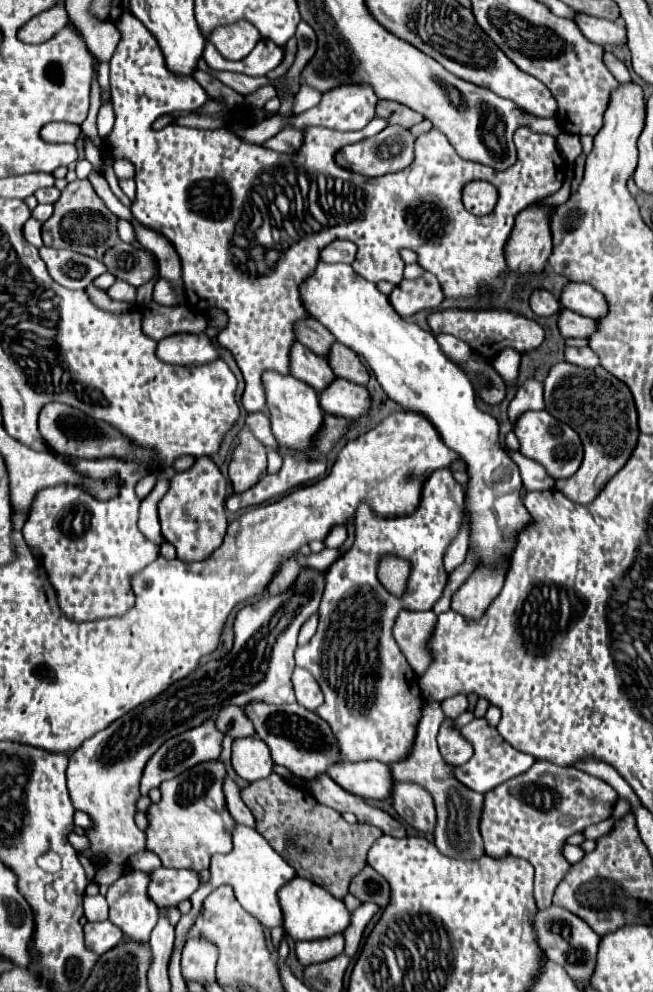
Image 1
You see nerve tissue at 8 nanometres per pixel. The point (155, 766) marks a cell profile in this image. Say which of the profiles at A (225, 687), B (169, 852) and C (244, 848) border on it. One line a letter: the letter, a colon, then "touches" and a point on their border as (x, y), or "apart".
A: touches (164, 742)
B: touches (188, 769)
C: apart

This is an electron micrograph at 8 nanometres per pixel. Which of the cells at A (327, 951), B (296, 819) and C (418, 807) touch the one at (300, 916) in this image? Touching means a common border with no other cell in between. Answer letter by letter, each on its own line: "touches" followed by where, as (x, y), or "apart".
A: touches (319, 938)
B: touches (321, 886)
C: apart

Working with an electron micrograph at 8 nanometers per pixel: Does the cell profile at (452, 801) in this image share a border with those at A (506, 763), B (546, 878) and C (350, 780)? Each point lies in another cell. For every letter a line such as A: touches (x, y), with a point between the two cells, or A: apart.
A: touches (464, 783)
B: touches (479, 826)
C: touches (391, 772)

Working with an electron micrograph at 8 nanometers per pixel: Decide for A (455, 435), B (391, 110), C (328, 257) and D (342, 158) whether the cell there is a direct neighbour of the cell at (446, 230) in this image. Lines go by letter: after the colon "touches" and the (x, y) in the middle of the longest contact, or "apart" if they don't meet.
A: touches (300, 290)
B: touches (382, 119)
C: touches (341, 240)
D: touches (369, 175)

